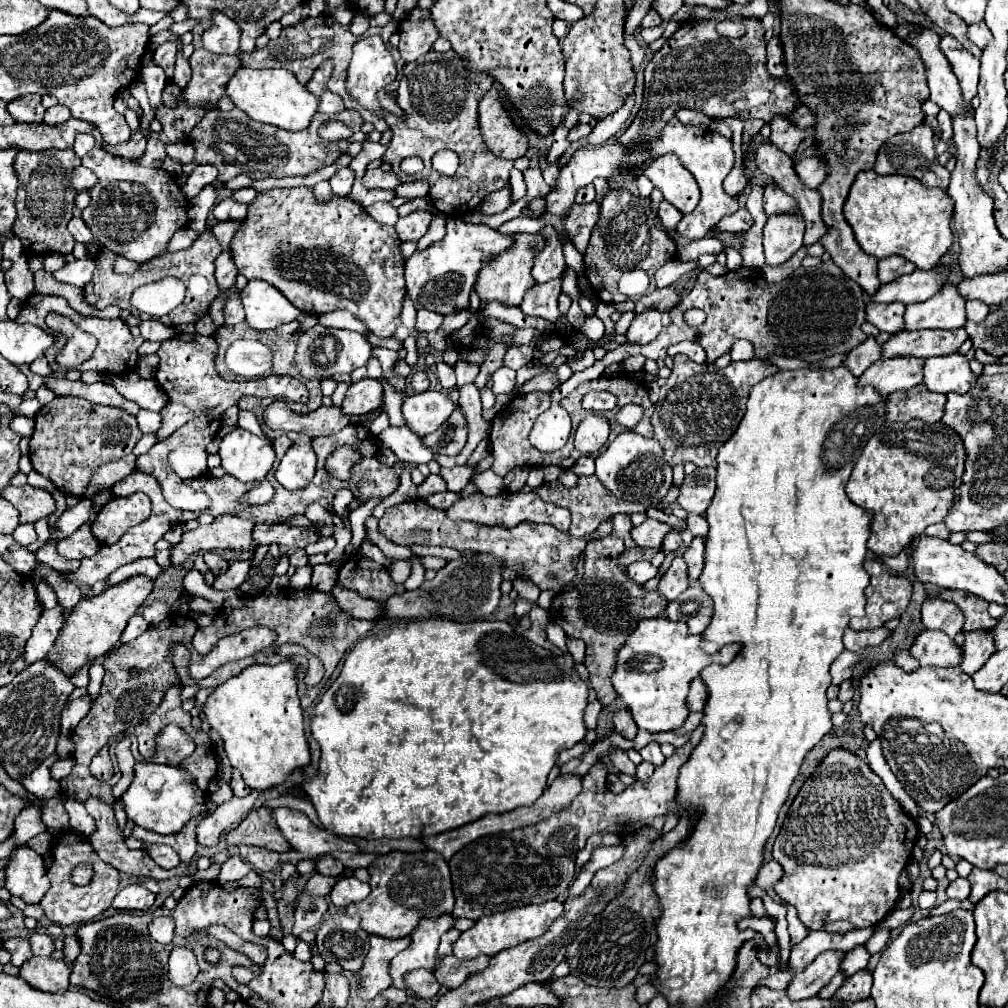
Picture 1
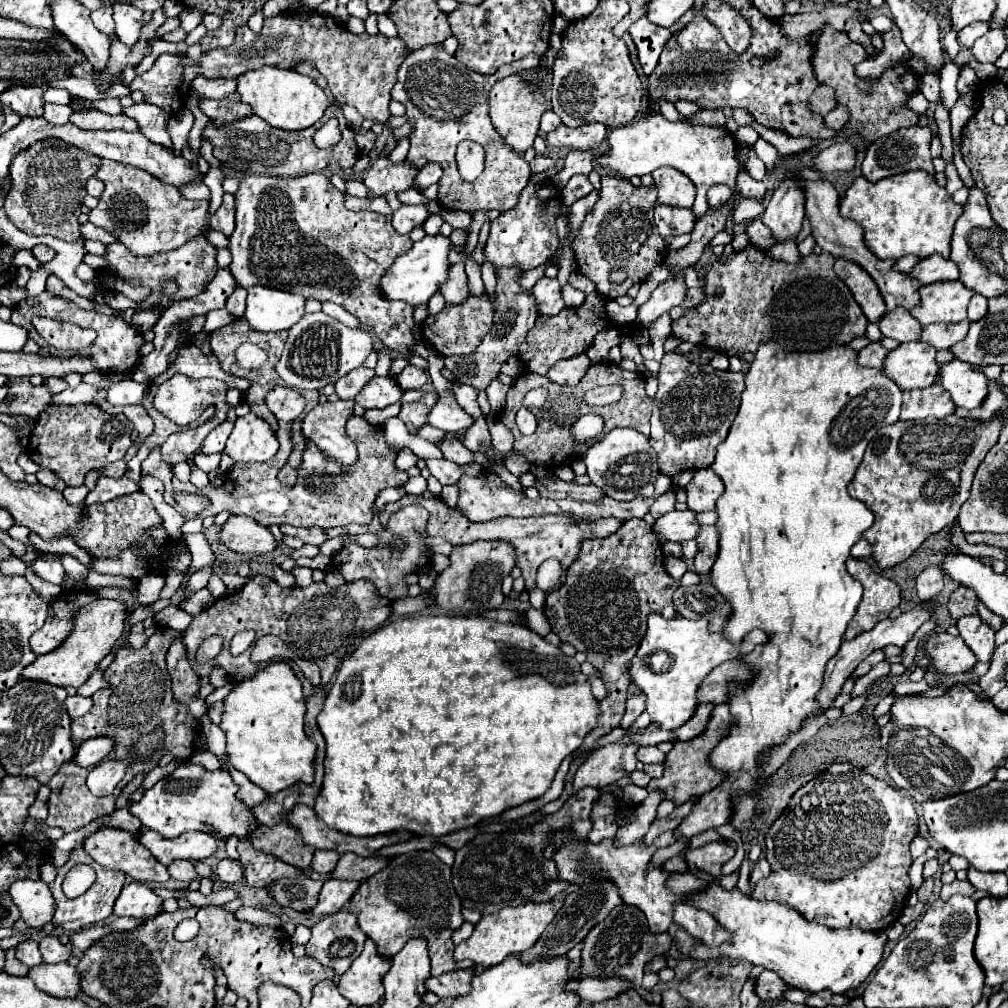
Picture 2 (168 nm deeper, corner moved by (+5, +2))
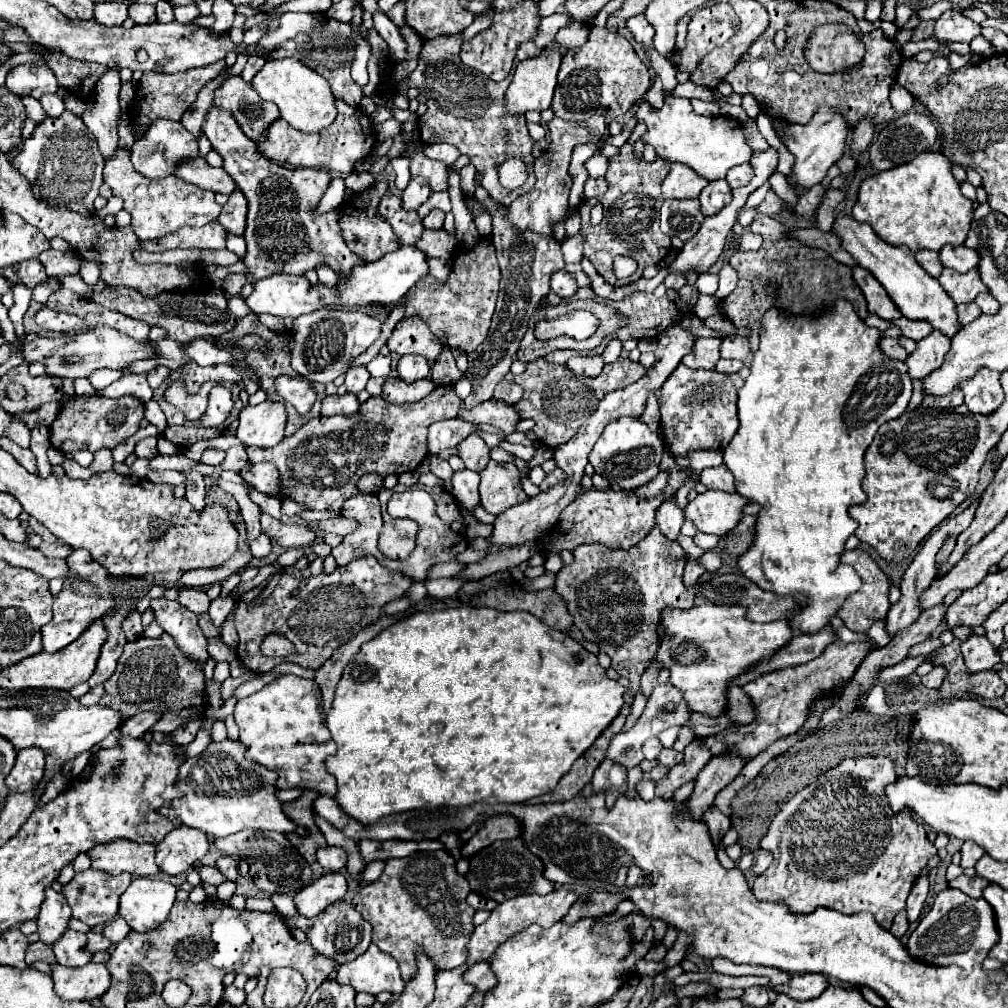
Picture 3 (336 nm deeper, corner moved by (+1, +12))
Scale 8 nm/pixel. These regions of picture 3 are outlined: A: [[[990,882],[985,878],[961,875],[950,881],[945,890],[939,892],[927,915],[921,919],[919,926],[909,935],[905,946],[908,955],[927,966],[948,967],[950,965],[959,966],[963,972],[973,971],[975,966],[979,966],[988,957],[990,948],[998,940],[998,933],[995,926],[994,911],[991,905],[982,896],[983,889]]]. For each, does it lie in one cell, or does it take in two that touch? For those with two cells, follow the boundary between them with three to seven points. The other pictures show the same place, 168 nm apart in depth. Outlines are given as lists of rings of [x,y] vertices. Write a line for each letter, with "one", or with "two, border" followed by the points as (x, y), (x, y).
A: two, border (948, 887), (959, 888), (973, 897), (981, 897)

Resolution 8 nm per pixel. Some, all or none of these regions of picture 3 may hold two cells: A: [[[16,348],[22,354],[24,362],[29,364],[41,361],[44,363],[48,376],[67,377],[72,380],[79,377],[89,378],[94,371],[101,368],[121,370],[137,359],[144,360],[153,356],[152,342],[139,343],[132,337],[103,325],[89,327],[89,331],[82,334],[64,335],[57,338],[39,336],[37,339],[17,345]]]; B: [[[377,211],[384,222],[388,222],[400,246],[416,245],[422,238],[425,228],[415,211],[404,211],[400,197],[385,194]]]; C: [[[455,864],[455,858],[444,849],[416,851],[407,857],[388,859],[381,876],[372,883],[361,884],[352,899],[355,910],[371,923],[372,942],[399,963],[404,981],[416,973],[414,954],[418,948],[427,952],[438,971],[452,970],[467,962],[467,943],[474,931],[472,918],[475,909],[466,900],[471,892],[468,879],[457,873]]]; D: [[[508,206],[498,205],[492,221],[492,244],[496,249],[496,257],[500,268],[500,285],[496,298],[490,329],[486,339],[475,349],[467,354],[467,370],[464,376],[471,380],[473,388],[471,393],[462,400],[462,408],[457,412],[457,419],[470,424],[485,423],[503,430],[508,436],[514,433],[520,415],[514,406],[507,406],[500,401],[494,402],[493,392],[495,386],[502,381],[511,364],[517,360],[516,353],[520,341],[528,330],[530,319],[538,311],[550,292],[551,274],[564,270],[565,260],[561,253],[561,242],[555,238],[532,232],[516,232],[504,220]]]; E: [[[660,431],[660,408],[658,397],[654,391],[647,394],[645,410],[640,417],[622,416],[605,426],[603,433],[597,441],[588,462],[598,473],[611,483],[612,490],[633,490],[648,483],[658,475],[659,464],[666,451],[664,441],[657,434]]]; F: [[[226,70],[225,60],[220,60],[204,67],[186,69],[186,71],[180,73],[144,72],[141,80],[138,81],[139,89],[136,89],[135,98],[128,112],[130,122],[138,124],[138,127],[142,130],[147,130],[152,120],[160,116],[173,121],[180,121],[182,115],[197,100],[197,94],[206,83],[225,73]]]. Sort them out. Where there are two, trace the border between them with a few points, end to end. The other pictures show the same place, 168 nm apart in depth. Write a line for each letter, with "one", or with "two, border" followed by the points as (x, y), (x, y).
A: one
B: one
C: one
D: two, border (490, 400), (484, 400), (473, 406), (462, 408)
E: two, border (638, 419), (652, 431), (656, 432)
F: one

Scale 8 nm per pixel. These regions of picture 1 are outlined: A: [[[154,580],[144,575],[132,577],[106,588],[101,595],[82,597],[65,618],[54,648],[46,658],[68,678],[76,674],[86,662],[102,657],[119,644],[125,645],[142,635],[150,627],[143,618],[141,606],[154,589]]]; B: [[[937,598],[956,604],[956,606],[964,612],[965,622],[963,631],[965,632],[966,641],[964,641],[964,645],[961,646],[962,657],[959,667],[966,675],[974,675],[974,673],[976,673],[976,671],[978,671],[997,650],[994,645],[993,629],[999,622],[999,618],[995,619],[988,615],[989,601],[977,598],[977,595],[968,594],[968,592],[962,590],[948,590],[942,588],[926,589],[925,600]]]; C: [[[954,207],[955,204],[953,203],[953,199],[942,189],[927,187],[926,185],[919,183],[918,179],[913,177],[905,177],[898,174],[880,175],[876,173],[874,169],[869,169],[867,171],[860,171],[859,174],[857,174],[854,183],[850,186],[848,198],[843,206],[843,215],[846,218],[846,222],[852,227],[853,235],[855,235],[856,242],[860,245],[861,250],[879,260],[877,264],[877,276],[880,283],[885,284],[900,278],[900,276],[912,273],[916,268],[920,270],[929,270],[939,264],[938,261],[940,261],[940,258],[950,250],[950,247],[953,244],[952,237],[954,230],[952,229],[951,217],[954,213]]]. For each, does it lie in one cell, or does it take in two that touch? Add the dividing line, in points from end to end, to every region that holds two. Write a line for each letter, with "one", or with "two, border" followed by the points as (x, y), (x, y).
A: two, border (139, 613), (136, 612), (127, 621), (119, 635), (119, 643)
B: two, border (992, 631), (982, 628), (965, 632)
C: two, border (878, 259), (889, 254), (898, 254), (913, 262), (917, 267)

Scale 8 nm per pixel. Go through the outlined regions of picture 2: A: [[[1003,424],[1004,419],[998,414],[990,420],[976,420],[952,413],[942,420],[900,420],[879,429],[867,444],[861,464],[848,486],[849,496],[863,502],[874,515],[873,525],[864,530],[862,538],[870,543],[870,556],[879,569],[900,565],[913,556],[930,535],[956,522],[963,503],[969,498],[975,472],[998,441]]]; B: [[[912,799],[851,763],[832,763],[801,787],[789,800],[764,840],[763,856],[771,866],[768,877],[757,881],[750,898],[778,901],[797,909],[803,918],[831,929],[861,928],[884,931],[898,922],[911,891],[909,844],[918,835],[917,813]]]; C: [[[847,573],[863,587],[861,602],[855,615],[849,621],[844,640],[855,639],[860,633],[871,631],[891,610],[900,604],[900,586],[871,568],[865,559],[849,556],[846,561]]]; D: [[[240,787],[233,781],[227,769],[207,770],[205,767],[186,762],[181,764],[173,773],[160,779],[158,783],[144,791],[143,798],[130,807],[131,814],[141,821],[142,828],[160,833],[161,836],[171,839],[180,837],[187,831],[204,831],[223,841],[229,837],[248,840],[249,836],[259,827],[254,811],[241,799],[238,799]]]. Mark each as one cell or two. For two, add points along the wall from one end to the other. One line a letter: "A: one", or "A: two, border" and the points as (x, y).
A: one
B: one
C: one
D: one

